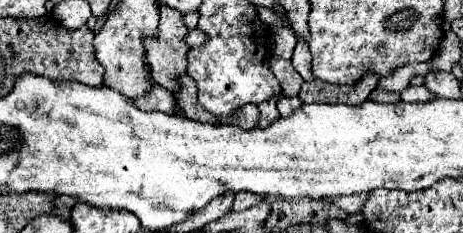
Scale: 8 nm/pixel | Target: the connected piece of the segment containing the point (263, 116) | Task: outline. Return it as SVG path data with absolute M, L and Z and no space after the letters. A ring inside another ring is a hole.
M272 98L272 100L268 100L268 102L258 104L258 108L260 108L260 122L258 122L258 128L270 126L274 120L278 120L278 118L280 118L278 108L276 108L276 98Z

